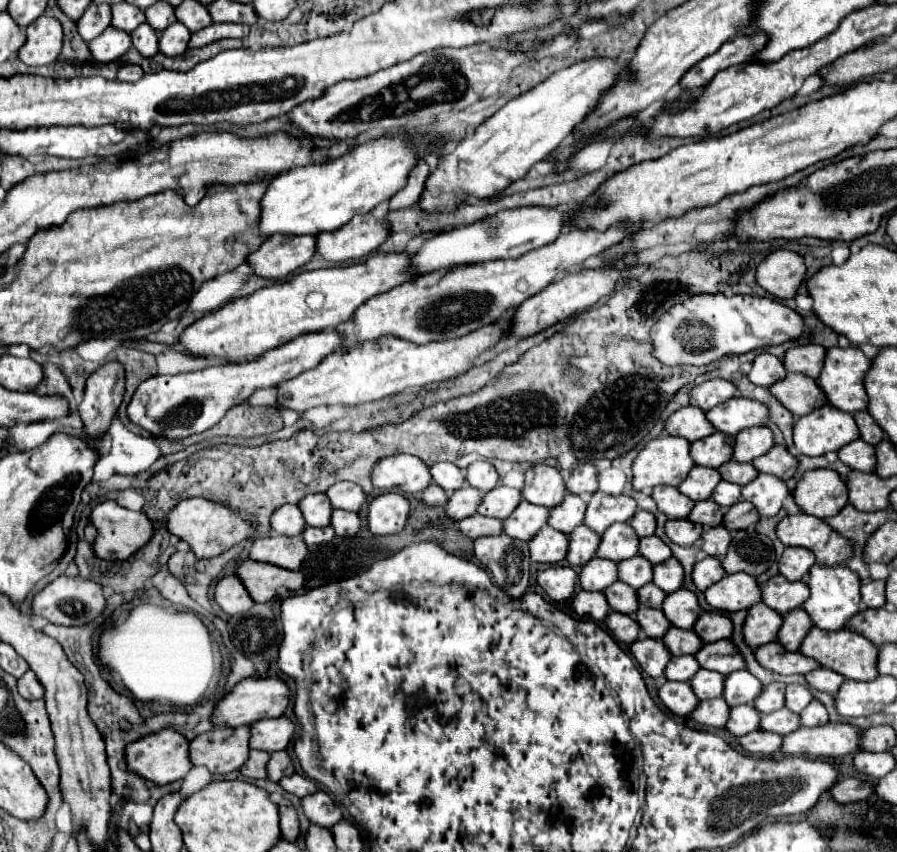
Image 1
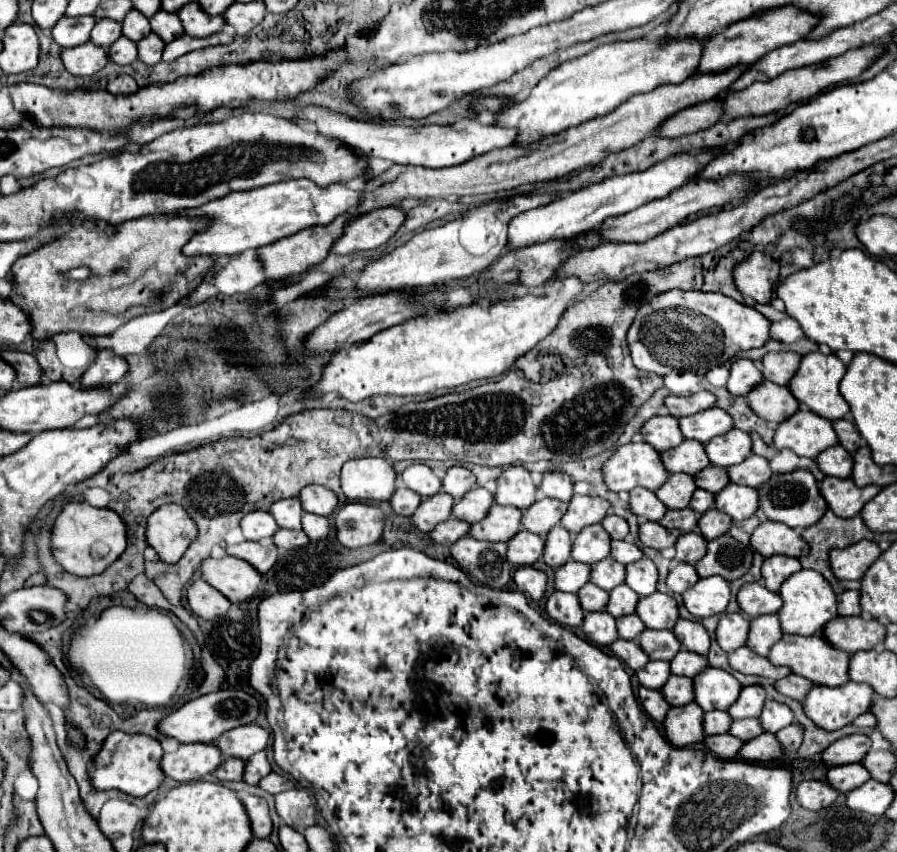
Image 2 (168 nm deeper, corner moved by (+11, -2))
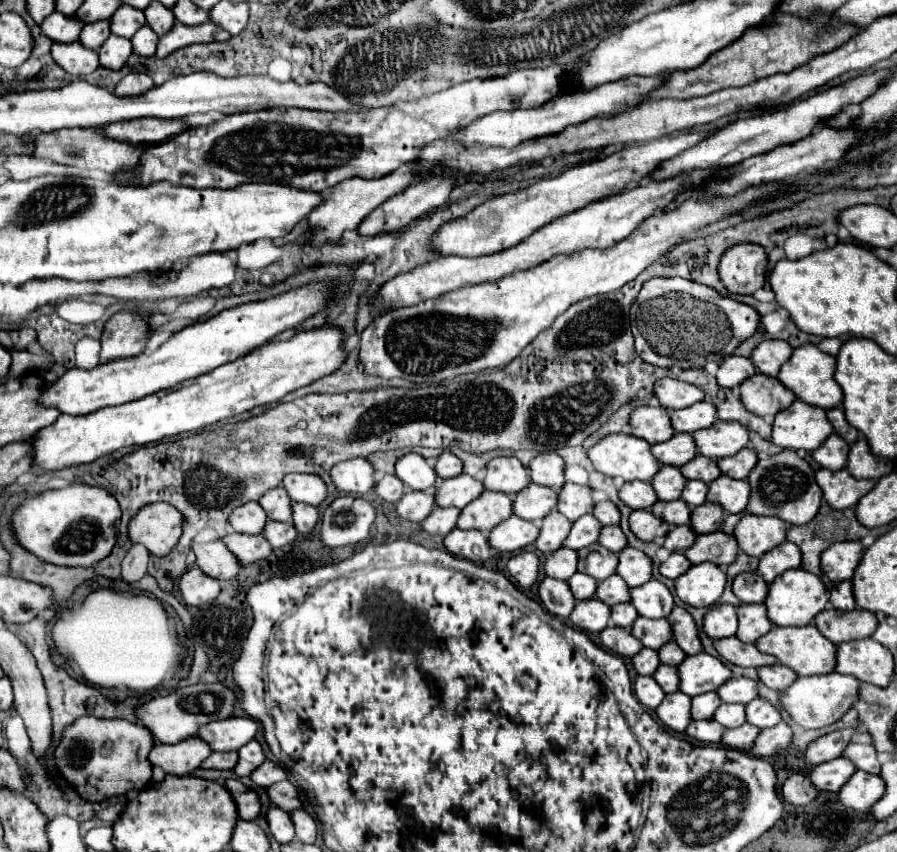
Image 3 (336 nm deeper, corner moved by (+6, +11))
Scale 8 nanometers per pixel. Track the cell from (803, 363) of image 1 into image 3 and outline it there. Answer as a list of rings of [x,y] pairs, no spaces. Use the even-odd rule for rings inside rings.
[[[763,340],[753,352],[751,360],[761,374],[775,376],[779,368],[787,362],[793,348],[785,340]]]

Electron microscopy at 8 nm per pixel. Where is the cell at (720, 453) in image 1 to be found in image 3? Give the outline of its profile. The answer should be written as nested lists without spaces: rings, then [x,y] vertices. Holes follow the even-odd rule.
[[[673,434],[671,440],[651,446],[651,452],[665,466],[683,466],[697,454],[691,434]]]

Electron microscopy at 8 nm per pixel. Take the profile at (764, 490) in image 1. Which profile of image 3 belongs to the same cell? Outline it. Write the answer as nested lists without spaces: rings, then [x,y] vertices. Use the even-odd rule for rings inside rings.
[[[719,476],[709,484],[707,502],[719,504],[729,514],[739,514],[745,510],[749,500],[747,480],[735,480],[729,476]]]

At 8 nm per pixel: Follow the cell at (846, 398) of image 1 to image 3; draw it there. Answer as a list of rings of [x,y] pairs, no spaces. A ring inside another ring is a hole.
[[[805,344],[805,346],[799,346],[793,350],[791,358],[781,366],[777,380],[783,382],[783,386],[789,388],[799,400],[827,410],[827,408],[839,406],[843,402],[843,392],[841,392],[839,384],[835,384],[833,372],[835,372],[835,358],[821,352],[815,344]]]

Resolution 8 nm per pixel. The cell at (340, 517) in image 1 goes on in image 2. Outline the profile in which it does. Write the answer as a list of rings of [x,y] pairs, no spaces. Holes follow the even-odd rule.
[[[304,513],[304,517],[302,517],[302,529],[306,531],[306,535],[312,541],[318,541],[318,539],[326,539],[330,535],[332,525],[330,525],[328,517],[318,517],[314,513]]]

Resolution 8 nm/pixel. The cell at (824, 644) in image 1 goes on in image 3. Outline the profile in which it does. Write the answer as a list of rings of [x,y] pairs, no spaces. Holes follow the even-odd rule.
[[[773,626],[765,636],[761,636],[755,646],[759,646],[759,652],[771,654],[779,660],[779,664],[791,668],[797,676],[813,676],[813,674],[829,674],[835,668],[835,652],[837,646],[825,640],[825,636],[813,626],[803,628],[779,628]]]

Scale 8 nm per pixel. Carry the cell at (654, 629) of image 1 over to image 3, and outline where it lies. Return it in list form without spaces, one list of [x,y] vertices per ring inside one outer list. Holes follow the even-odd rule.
[[[627,602],[627,604],[617,604],[617,606],[611,606],[611,622],[619,628],[629,628],[635,618],[637,618],[637,610]]]

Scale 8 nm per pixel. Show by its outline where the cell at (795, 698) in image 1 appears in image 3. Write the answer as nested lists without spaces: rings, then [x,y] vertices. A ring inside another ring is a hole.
[[[755,698],[753,702],[749,702],[745,706],[747,712],[747,724],[755,726],[755,728],[771,728],[777,722],[781,722],[781,714],[775,706],[771,706],[767,700],[763,698]]]

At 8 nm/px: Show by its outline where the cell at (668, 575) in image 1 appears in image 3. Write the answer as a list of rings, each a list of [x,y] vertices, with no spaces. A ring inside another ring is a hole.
[[[623,548],[623,552],[619,552],[617,558],[617,574],[627,582],[629,588],[641,586],[651,580],[651,560],[641,550]]]

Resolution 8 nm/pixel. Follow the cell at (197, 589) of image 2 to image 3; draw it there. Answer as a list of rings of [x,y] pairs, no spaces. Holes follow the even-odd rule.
[[[189,568],[181,576],[179,592],[187,606],[199,606],[205,602],[213,602],[221,592],[221,586],[215,578],[205,576],[199,568]]]

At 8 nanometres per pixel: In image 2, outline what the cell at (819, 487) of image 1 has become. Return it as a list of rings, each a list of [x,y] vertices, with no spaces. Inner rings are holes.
[[[798,469],[784,475],[772,475],[772,479],[764,483],[758,491],[760,491],[760,509],[764,511],[766,519],[786,523],[794,529],[818,523],[822,513],[828,509],[826,499],[818,493],[818,481],[806,469]]]

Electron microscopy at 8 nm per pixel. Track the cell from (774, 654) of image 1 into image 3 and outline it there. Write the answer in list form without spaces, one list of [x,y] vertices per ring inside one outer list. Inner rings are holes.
[[[735,636],[719,638],[713,642],[713,646],[721,658],[725,658],[727,662],[731,662],[735,666],[759,668],[759,666],[771,666],[777,662],[773,656],[759,652],[753,644],[743,644],[739,640],[735,640]]]

